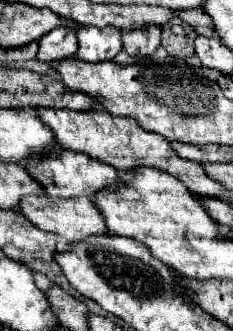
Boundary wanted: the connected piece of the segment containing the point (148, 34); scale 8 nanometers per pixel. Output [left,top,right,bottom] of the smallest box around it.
[122,27,160,57]

